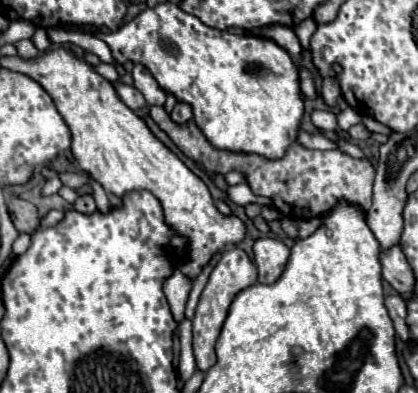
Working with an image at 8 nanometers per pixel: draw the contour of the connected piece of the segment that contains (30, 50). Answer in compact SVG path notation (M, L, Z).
M20 40L20 42L16 42L16 48L18 48L18 56L26 58L26 60L32 60L40 54L38 48L32 44L32 40Z

